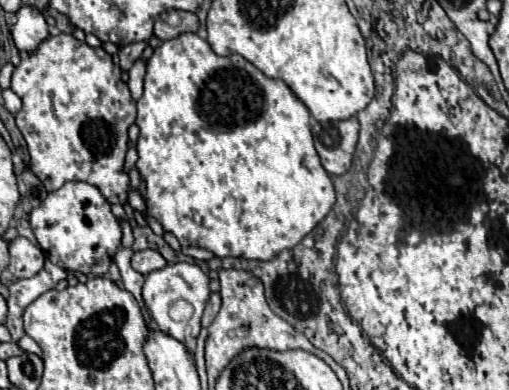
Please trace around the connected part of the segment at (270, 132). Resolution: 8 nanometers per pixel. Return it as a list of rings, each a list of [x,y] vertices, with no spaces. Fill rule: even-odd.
[[[193,32],[179,34],[177,38],[165,40],[159,48],[155,48],[153,56],[147,60],[147,74],[145,74],[145,92],[137,102],[137,120],[139,126],[139,140],[137,140],[137,168],[141,178],[145,180],[145,202],[149,216],[161,222],[161,226],[171,232],[181,246],[199,246],[211,250],[215,256],[235,256],[235,258],[249,258],[249,260],[271,260],[283,250],[291,250],[297,246],[323,218],[335,204],[335,190],[329,174],[319,162],[319,156],[313,146],[313,136],[309,128],[309,110],[307,106],[291,92],[291,88],[283,80],[267,78],[261,70],[257,70],[251,62],[247,62],[239,54],[231,56],[217,56],[207,40],[199,38]]]

